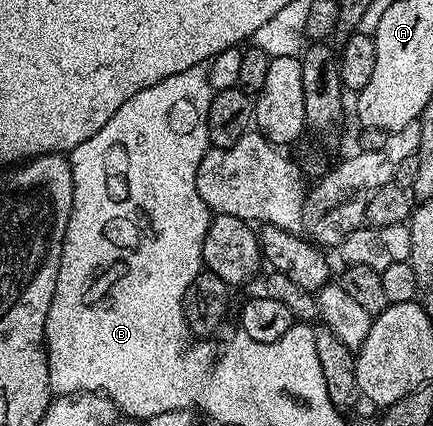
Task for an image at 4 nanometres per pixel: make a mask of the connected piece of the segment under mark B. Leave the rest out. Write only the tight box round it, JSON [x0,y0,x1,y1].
[44,65,214,409]

